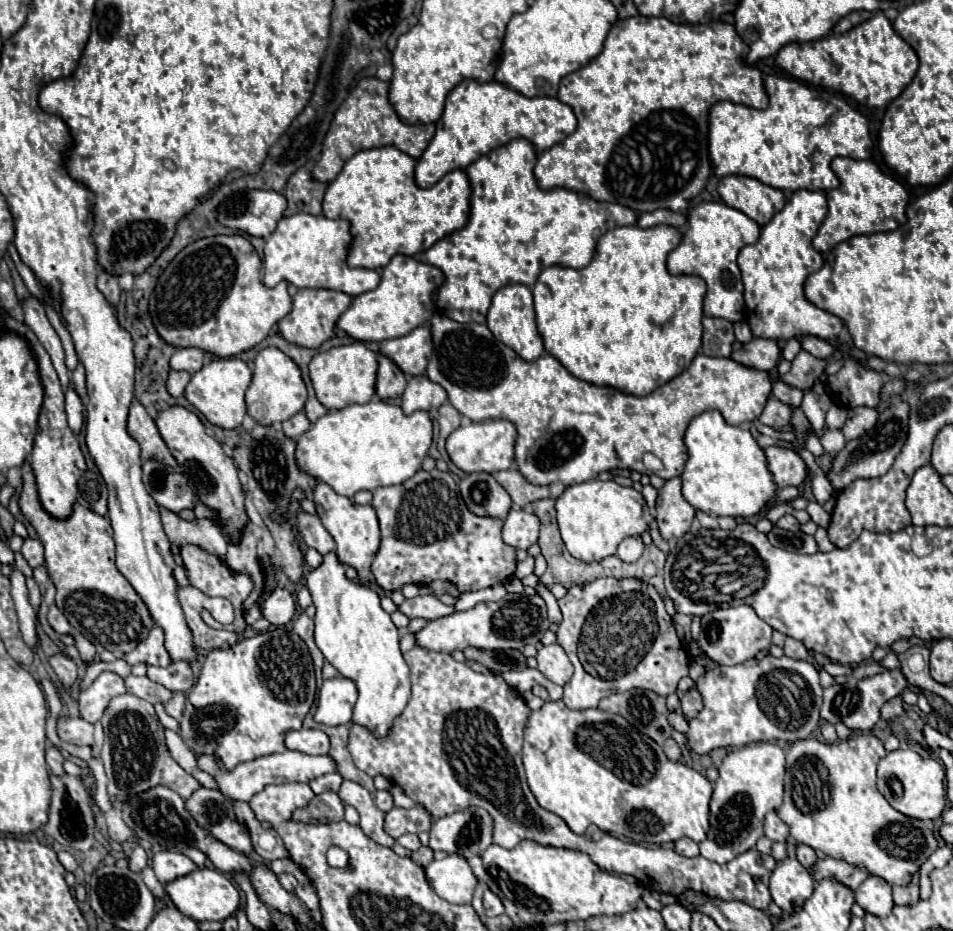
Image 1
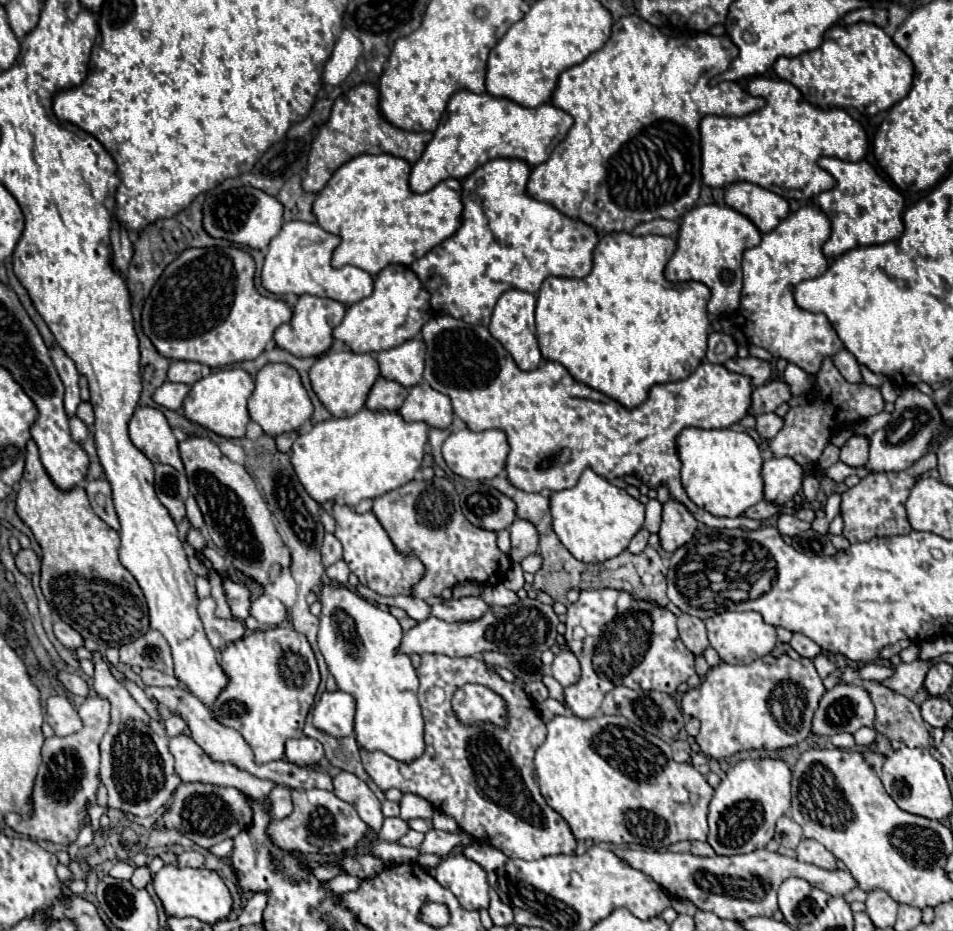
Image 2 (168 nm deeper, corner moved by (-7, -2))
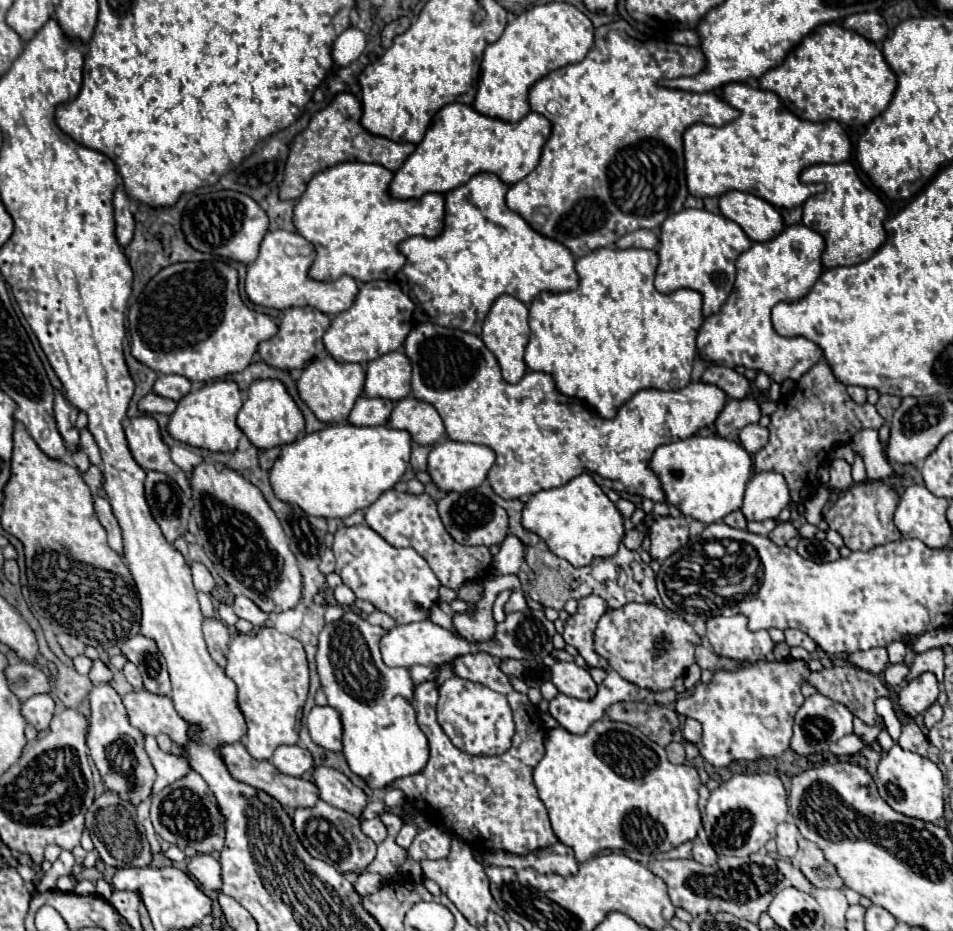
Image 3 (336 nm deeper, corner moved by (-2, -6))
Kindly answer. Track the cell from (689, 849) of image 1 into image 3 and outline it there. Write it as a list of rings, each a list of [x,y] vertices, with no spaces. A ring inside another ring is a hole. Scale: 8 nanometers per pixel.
[[[695,843],[693,845],[693,859],[699,861],[699,863],[703,863],[703,865],[713,865],[717,861],[717,855],[715,855],[715,851],[709,845]]]

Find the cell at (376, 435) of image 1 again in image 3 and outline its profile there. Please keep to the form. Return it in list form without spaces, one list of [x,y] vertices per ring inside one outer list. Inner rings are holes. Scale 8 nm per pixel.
[[[351,423],[329,425],[321,431],[297,437],[293,443],[283,445],[279,459],[271,467],[271,485],[279,499],[287,503],[297,503],[305,513],[315,517],[349,517],[357,509],[367,509],[377,501],[381,493],[391,489],[401,481],[411,457],[411,435],[407,431],[393,429],[389,425],[377,427],[357,427]]]

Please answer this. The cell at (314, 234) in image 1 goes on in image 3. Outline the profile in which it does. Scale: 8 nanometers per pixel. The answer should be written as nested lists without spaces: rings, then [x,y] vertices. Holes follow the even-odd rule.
[[[283,229],[269,231],[261,241],[259,257],[249,265],[245,291],[247,297],[263,307],[289,309],[289,307],[315,307],[327,315],[337,315],[349,309],[359,293],[359,285],[353,277],[343,275],[335,281],[315,281],[309,277],[309,269],[315,261],[313,245],[299,233],[289,233]]]

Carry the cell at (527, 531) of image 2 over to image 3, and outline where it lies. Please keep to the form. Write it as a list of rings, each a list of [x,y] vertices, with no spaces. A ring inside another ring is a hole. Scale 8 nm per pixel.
[[[509,533],[501,543],[501,551],[493,559],[493,573],[497,575],[519,573],[523,561],[525,561],[525,545],[519,537]]]

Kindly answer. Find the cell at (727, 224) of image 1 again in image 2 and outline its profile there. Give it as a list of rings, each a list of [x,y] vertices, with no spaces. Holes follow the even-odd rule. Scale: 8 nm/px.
[[[696,205],[692,207],[680,221],[680,231],[676,237],[676,251],[664,269],[664,277],[672,283],[680,281],[700,281],[708,289],[712,289],[712,297],[708,301],[708,313],[728,315],[734,313],[740,305],[742,291],[742,253],[748,247],[756,247],[760,243],[760,231],[756,225],[730,207],[718,205]]]

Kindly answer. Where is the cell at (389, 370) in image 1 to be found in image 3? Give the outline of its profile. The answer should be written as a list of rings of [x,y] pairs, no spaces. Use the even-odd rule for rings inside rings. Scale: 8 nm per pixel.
[[[361,395],[349,413],[349,421],[353,425],[383,425],[389,421],[395,403],[381,397],[365,397]]]

